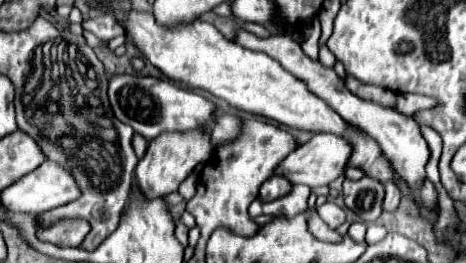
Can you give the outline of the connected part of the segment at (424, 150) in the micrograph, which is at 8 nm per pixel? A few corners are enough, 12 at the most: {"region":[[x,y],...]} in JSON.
{"region":[[293,37],[233,41],[263,51],[305,81],[349,125],[379,143],[411,189],[425,181],[431,151],[419,125],[363,101]]}

